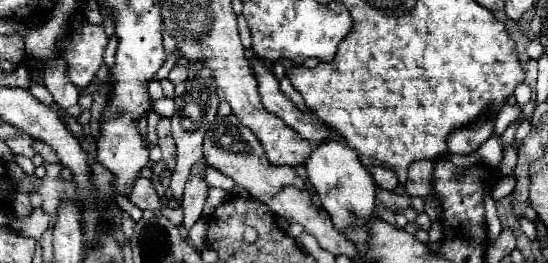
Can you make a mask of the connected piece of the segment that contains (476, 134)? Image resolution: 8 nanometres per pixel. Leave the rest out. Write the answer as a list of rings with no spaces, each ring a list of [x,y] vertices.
[[[486,115],[480,123],[474,123],[472,129],[460,129],[456,133],[452,133],[452,137],[448,139],[448,147],[450,153],[458,153],[458,155],[472,155],[490,135],[492,135],[492,125],[494,125],[496,117]]]

